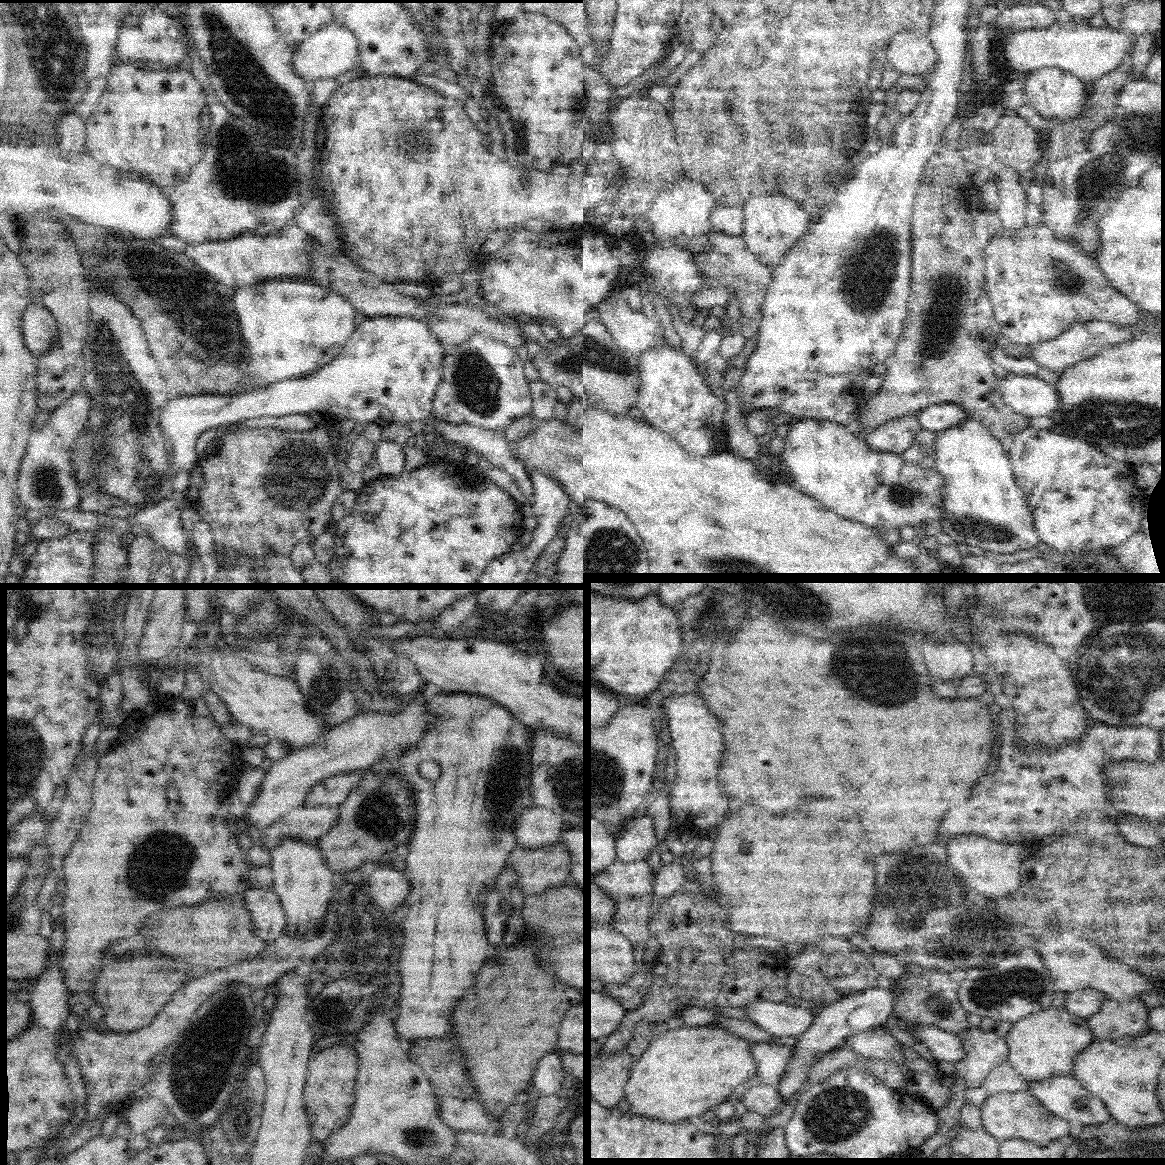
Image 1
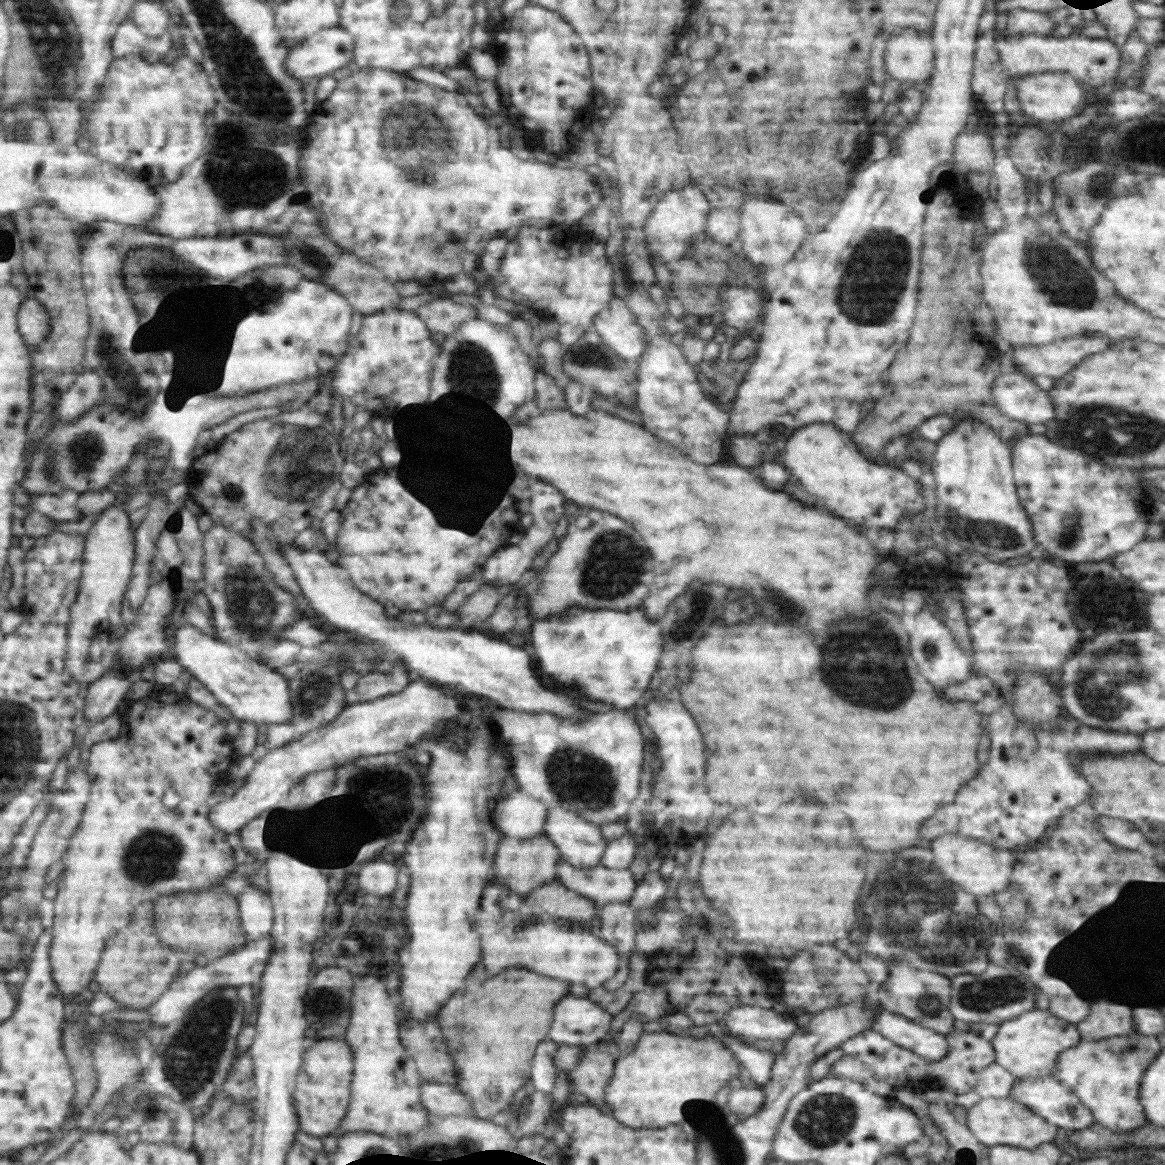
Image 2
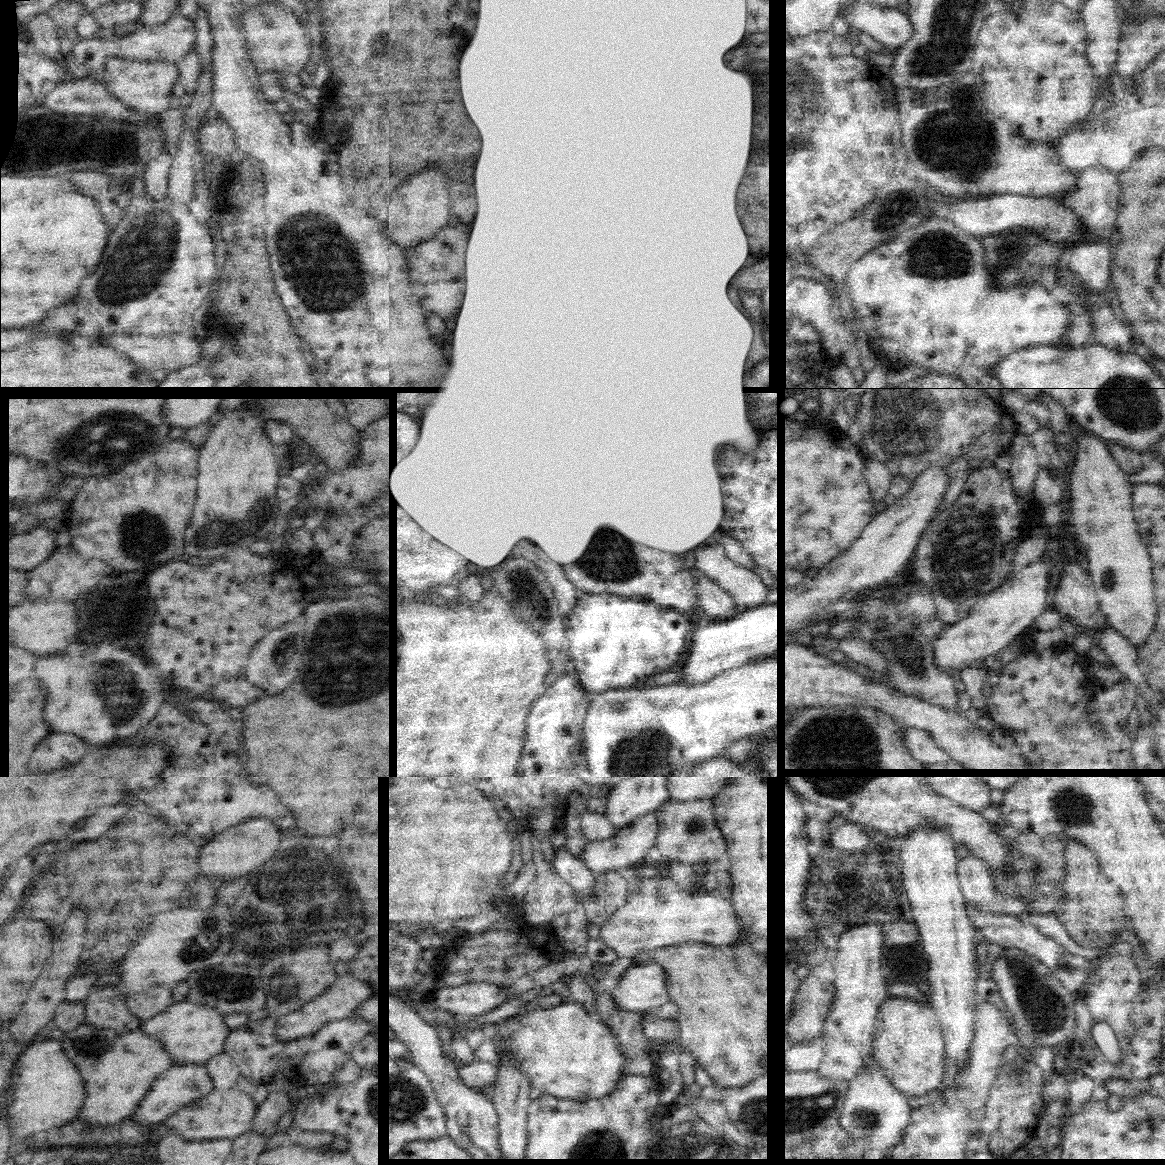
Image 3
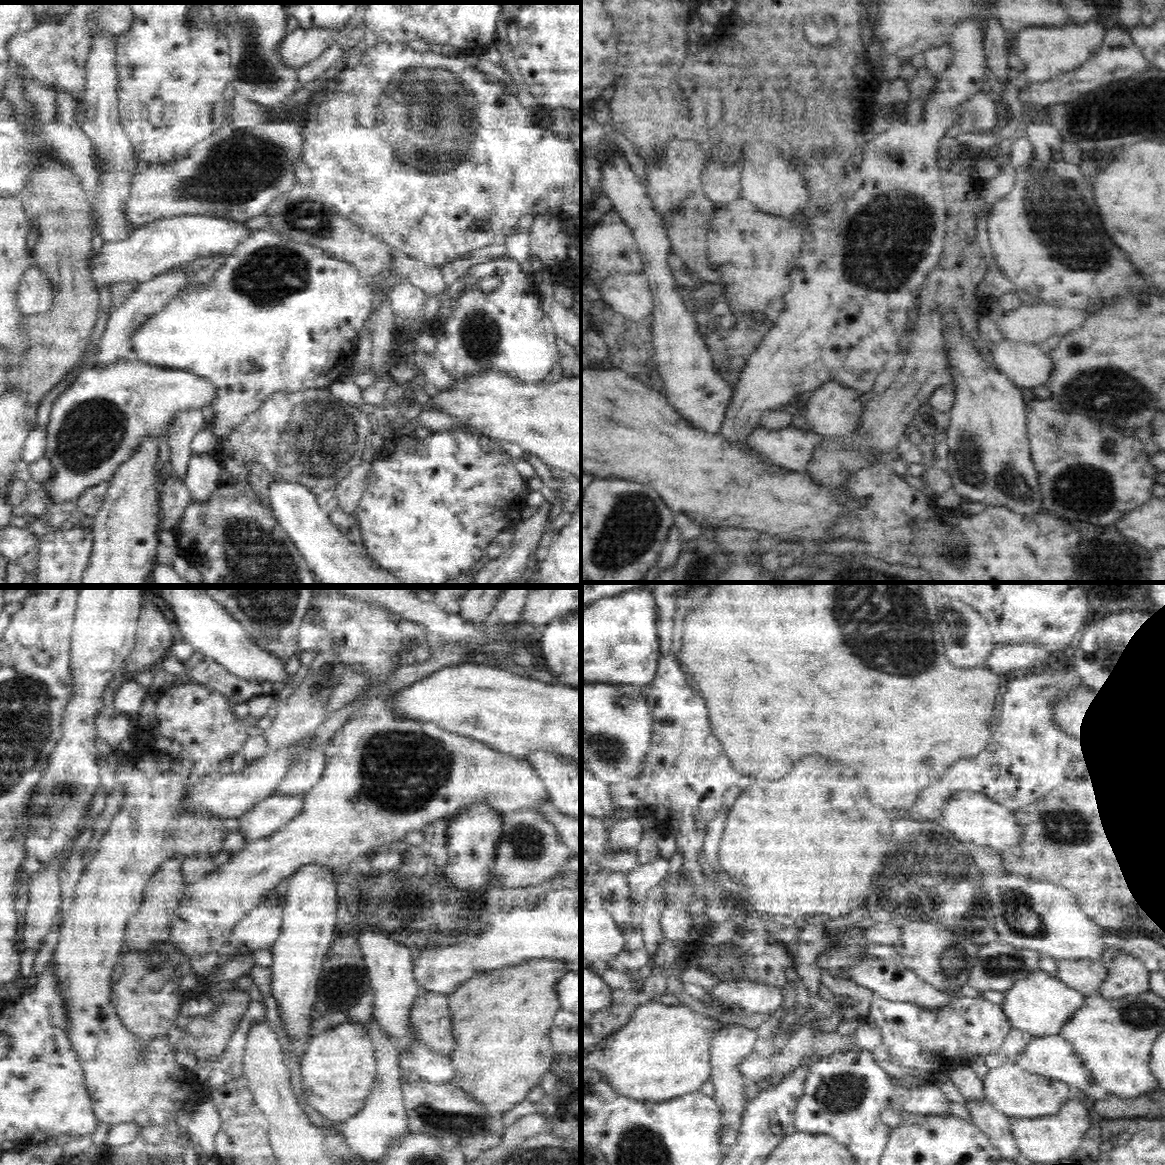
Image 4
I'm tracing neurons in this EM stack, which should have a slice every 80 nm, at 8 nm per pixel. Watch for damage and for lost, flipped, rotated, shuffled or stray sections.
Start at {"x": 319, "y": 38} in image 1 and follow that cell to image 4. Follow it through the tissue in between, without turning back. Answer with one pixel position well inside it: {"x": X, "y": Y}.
{"x": 295, "y": 49}

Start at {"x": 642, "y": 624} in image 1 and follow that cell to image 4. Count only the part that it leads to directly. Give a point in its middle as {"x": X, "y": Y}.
{"x": 611, "y": 642}

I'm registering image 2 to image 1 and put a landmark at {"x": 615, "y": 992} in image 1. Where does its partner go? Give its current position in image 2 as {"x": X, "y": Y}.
{"x": 607, "y": 1000}

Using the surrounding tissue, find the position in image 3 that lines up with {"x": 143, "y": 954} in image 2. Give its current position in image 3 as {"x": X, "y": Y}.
{"x": 1085, "y": 904}

